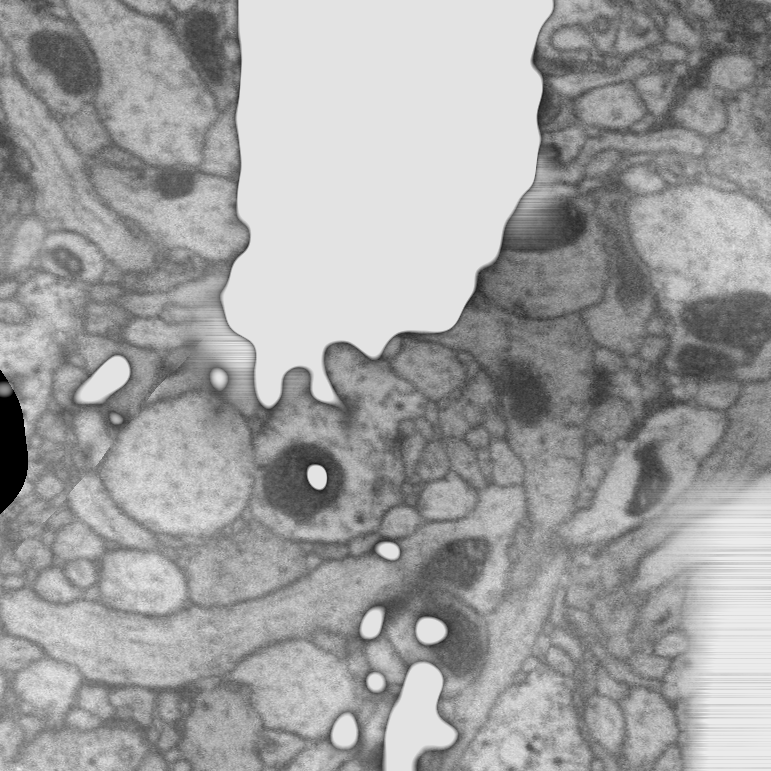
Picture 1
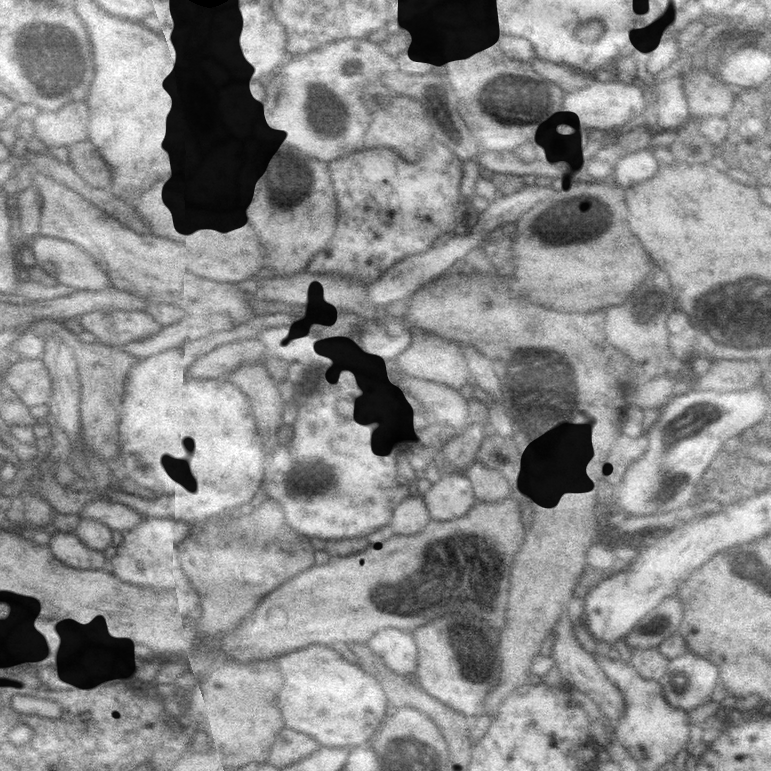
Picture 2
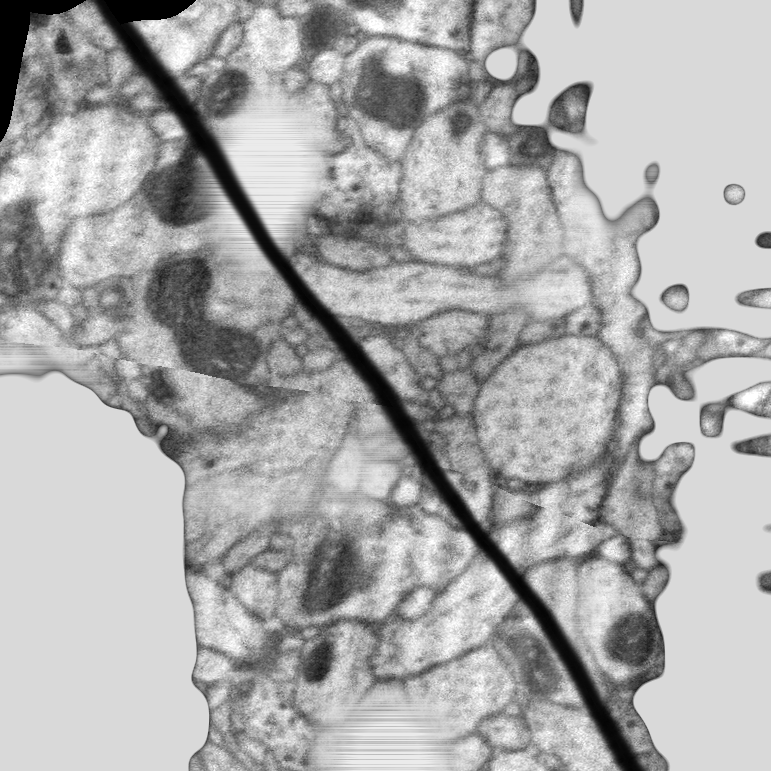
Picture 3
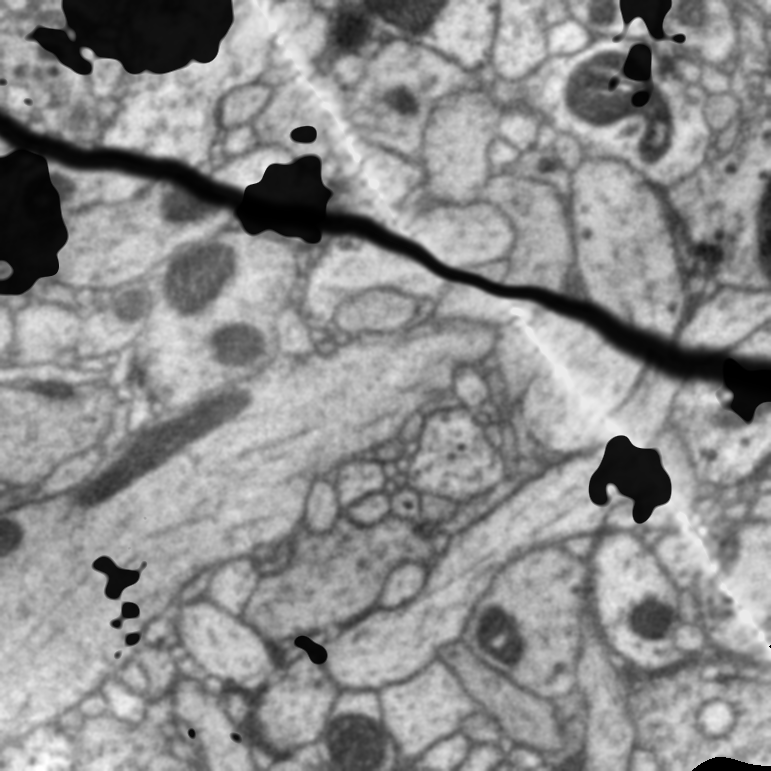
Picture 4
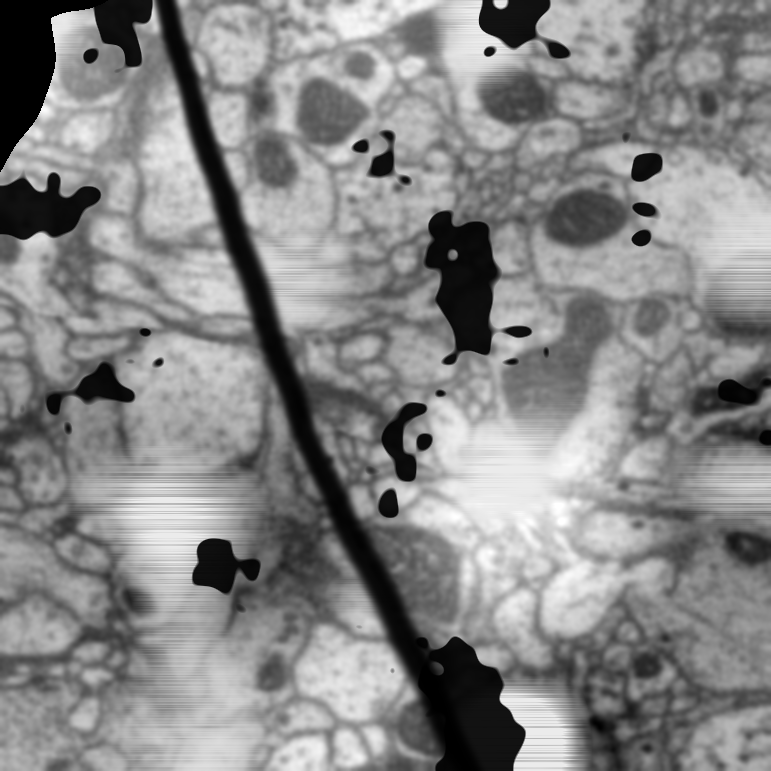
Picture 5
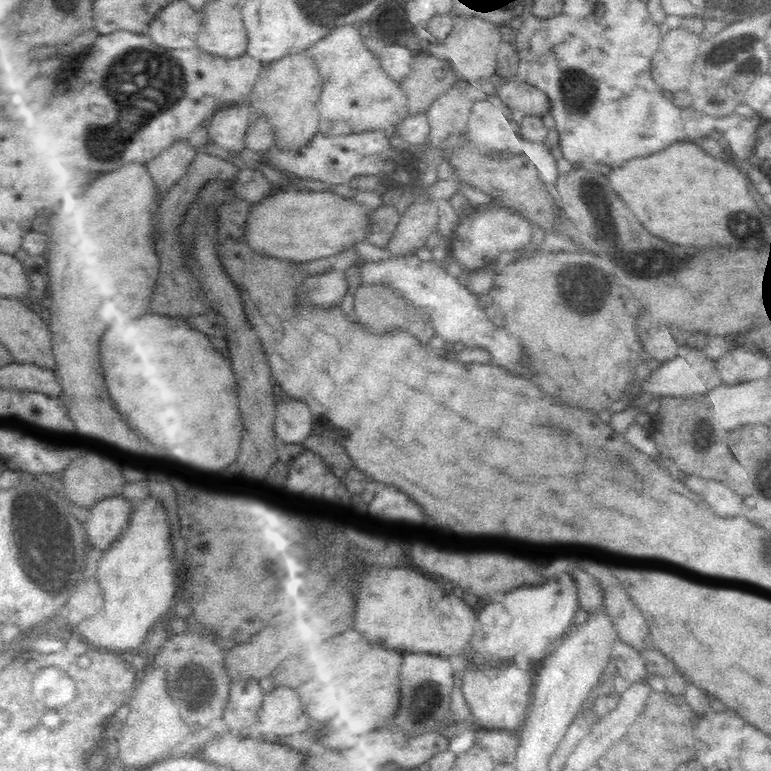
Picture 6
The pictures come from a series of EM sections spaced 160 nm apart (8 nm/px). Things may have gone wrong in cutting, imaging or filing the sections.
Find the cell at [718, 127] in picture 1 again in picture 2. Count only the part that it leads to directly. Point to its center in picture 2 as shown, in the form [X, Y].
[706, 97]

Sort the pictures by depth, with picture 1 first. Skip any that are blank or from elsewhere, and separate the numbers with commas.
1, 2, 5, 3, 4, 6

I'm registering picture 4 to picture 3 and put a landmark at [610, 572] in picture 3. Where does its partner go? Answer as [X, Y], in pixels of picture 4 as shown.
[628, 541]

